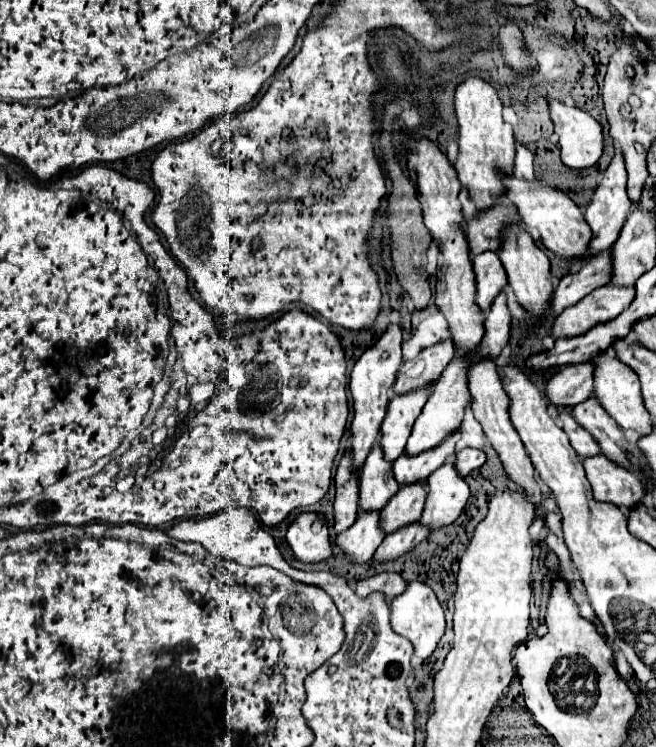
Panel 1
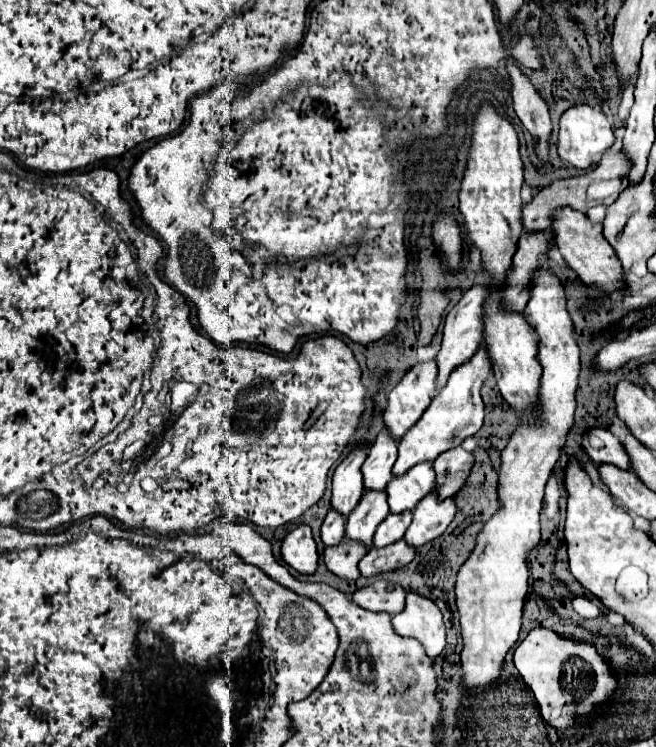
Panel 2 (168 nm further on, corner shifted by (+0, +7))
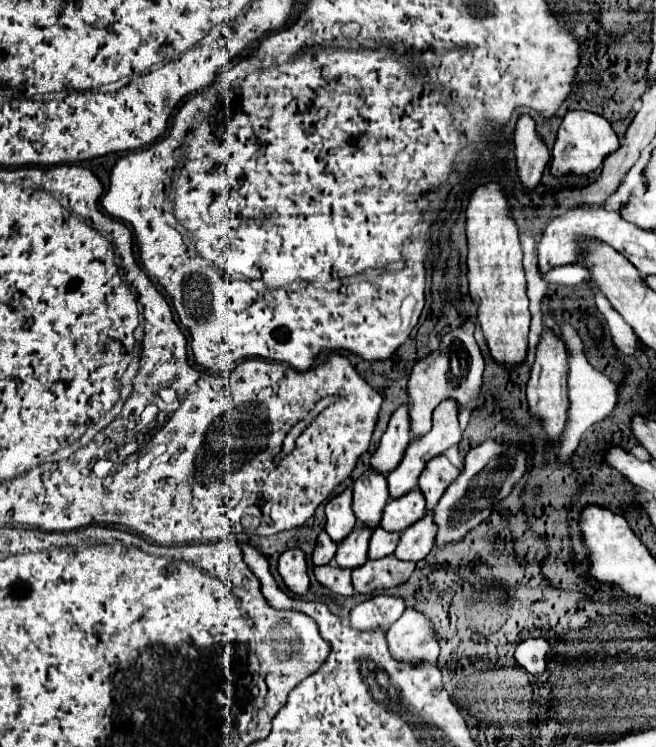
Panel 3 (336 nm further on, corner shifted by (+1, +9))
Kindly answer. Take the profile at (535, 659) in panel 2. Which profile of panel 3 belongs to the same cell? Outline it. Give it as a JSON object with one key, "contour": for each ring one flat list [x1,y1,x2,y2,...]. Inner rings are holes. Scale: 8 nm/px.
{"contour":[[526,638,516,646,516,662,528,670,532,676,540,678,548,670,548,654,552,652,552,644,546,638]]}

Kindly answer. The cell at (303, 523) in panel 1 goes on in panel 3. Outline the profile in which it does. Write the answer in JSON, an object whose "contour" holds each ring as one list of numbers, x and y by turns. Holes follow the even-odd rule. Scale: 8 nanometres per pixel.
{"contour":[[290,548,280,554,278,560,278,572,284,578,284,584,294,594,306,594,310,586,308,578,308,566,306,566,306,552,300,548]]}

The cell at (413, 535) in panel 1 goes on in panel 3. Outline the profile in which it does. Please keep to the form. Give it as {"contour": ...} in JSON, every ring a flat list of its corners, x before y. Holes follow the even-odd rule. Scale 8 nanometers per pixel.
{"contour":[[390,554,378,560,368,560,364,566,352,570,352,584,354,590,362,594,368,594,376,588,392,588,406,582,414,568,414,562,404,562]]}

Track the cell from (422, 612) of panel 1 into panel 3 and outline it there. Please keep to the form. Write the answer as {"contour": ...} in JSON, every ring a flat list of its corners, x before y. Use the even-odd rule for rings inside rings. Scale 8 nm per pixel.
{"contour":[[414,606,406,608,406,612,390,626,386,640,396,660,410,664,424,660,436,664,440,644,434,634,434,624,424,612,416,610]]}

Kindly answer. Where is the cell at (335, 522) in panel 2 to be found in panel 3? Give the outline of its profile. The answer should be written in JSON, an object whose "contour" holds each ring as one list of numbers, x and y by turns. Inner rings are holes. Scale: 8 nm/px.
{"contour":[[322,530,322,532,318,534,318,540,316,540,316,550,314,550,314,554,312,554,312,562,314,562,316,566,332,562,334,554,336,554,336,548,338,548,338,544,330,540,330,536,326,534,326,530]]}

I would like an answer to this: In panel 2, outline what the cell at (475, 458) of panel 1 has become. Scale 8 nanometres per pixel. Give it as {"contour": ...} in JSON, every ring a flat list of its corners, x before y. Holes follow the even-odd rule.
{"contour":[[461,446,437,456,437,460,433,460,433,470,437,474,435,478,437,498,445,500,457,494,459,488,465,484,471,466,473,466,473,454,463,450]]}

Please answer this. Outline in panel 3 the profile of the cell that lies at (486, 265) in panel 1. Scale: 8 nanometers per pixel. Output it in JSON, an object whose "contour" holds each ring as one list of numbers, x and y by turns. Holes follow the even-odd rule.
{"contour":[[466,318,458,328,450,330,442,336,436,352,428,354,426,358,422,358,414,364,410,380,408,380,408,396,412,398,410,400,412,438,416,438,432,428,432,412,444,398,456,398,460,404,460,410,468,402,478,402,482,398,480,386,482,386,484,360,482,360,478,344,474,340,474,330,476,330,474,320]]}

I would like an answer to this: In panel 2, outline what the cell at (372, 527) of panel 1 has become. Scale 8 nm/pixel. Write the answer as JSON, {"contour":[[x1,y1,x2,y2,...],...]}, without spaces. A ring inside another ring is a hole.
{"contour":[[343,540,339,546,325,548,323,562,325,562,327,570,333,572,335,576,339,576,343,580,357,580,359,578,357,564,363,556,365,556,365,546]]}

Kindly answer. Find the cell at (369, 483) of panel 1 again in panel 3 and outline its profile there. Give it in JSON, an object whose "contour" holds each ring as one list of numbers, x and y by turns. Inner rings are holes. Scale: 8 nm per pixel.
{"contour":[[354,526,354,530,338,544,338,552,336,552,336,564,340,568,358,568,360,564,364,564,368,560,368,542,372,536,372,528,370,526]]}

